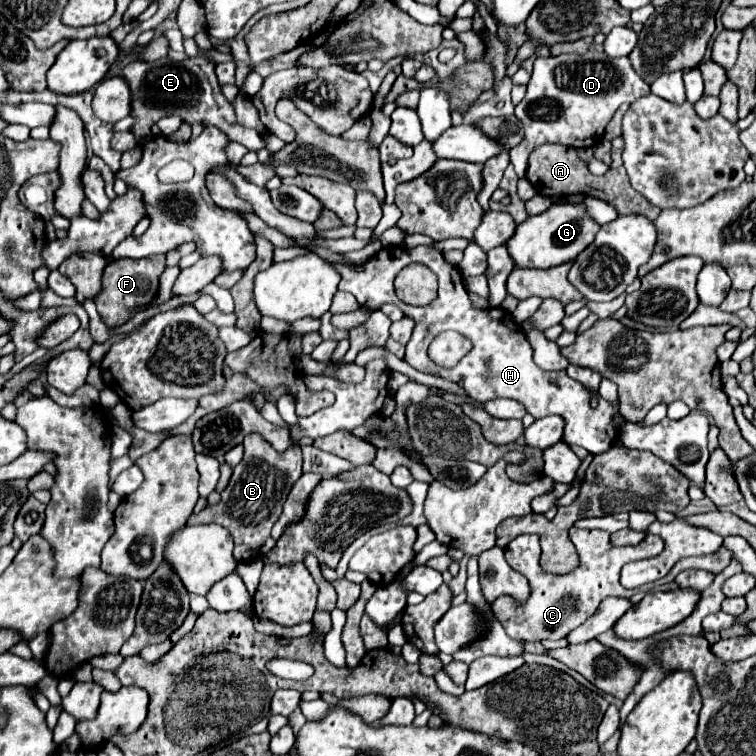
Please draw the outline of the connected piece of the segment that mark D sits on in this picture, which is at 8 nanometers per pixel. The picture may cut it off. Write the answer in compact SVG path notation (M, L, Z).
M587 51L585 55L573 53L559 57L537 57L527 85L527 95L515 107L515 117L525 125L521 145L511 149L515 173L525 177L529 153L545 143L557 143L573 149L595 147L619 105L633 103L645 95L649 95L649 85L633 73L627 57L609 59L601 51Z

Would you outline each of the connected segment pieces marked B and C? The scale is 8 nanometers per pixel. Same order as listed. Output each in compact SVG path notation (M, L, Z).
M257 433L245 437L243 445L245 445L245 457L233 469L229 485L221 493L221 501L213 507L205 507L197 515L191 515L187 521L189 525L195 525L195 521L219 523L225 529L229 529L235 539L235 559L239 563L261 559L275 547L275 539L271 537L271 527L281 515L283 503L293 483L301 477L301 463L303 463L299 447L289 447L287 451L279 453Z
M571 527L569 537L571 537L571 541L573 541L577 553L581 555L581 565L579 565L573 573L569 573L569 575L551 575L551 573L543 573L543 571L541 571L541 567L539 567L539 551L541 551L541 549L539 549L539 537L537 537L537 535L519 535L519 537L515 537L515 539L505 547L505 559L507 559L507 563L509 563L515 571L523 573L523 575L529 579L529 583L535 581L535 583L531 583L531 597L529 597L527 605L519 605L513 598L507 595L497 598L491 605L495 617L502 626L505 627L505 631L507 631L507 635L509 635L511 639L517 639L517 641L563 639L563 637L567 637L575 627L579 627L581 623L585 623L585 621L597 611L599 603L601 603L605 597L611 597L611 595L613 595L613 597L631 597L631 595L635 595L635 593L639 593L639 591L651 591L655 585L673 581L675 575L681 573L681 571L685 571L685 569L707 569L707 571L711 571L711 573L719 573L719 571L723 571L723 569L729 565L729 561L731 561L731 553L729 553L725 547L721 547L721 553L717 553L717 557L687 557L687 559L681 559L681 561L675 563L675 567L667 573L667 577L661 579L659 583L643 585L641 589L625 589L625 587L619 583L621 567L623 567L625 563L629 563L629 561L637 561L637 559L647 559L647 557L659 555L659 553L663 551L663 541L661 541L661 537L657 537L657 535L645 535L645 539L643 539L639 545L633 545L633 547L613 547L611 541L609 541L609 533L607 533L607 531L601 531L601 529L587 531L587 529Z

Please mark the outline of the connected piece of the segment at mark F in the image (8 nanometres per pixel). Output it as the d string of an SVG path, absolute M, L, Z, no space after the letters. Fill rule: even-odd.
M153 255L145 259L113 259L107 263L103 271L103 289L95 297L97 311L107 325L121 325L125 321L125 313L133 309L133 305L147 305L153 301L153 293L157 293L157 281L161 271L165 269L165 255Z

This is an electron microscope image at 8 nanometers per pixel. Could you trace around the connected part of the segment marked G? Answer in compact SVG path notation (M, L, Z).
M551 205L545 213L527 217L523 223L517 225L513 237L505 243L509 249L511 259L515 261L515 267L521 269L549 269L549 267L535 267L535 265L563 265L573 261L585 245L593 241L597 235L599 225L591 221L591 217L581 209L581 205Z

